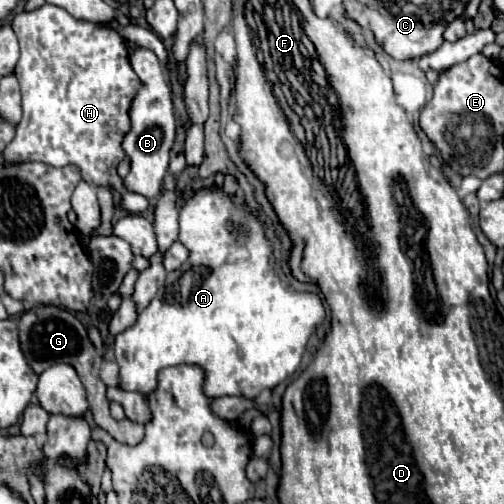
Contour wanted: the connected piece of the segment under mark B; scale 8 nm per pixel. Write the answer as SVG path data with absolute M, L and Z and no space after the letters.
M138 47L131 56L131 64L133 70L137 72L137 78L141 80L141 92L137 92L137 96L133 98L133 104L129 108L131 130L125 134L125 140L121 142L131 162L131 170L124 178L124 185L127 190L137 192L147 200L153 200L161 192L161 182L167 174L167 164L169 164L169 152L175 140L171 88L157 56L151 50Z

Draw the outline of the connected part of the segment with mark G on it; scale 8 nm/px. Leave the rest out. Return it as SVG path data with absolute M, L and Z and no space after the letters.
M39 306L33 310L27 310L21 320L19 320L19 340L21 340L21 350L25 352L25 358L29 360L29 366L33 368L35 374L41 374L43 368L49 368L53 364L73 364L73 368L77 370L85 390L87 390L87 400L91 406L91 414L97 422L97 426L101 426L103 430L107 430L117 442L123 444L139 444L145 438L145 426L143 424L133 424L129 420L117 422L111 418L109 414L109 400L105 396L105 384L99 378L99 368L101 368L101 354L95 350L93 342L87 336L87 328L67 310L57 308L57 306Z

